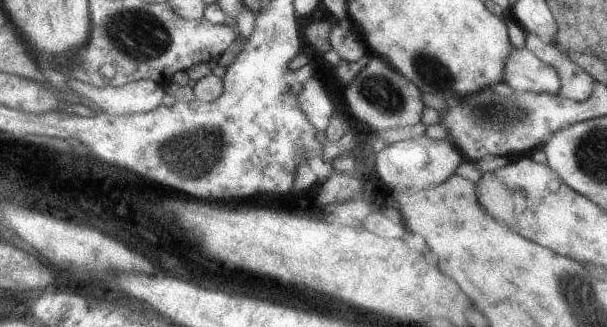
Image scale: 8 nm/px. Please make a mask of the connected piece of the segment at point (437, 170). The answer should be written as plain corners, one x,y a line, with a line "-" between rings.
426,135
396,142
377,153
377,173
389,186
402,190
424,190
440,185
456,172
462,163
461,152
447,140
430,139

